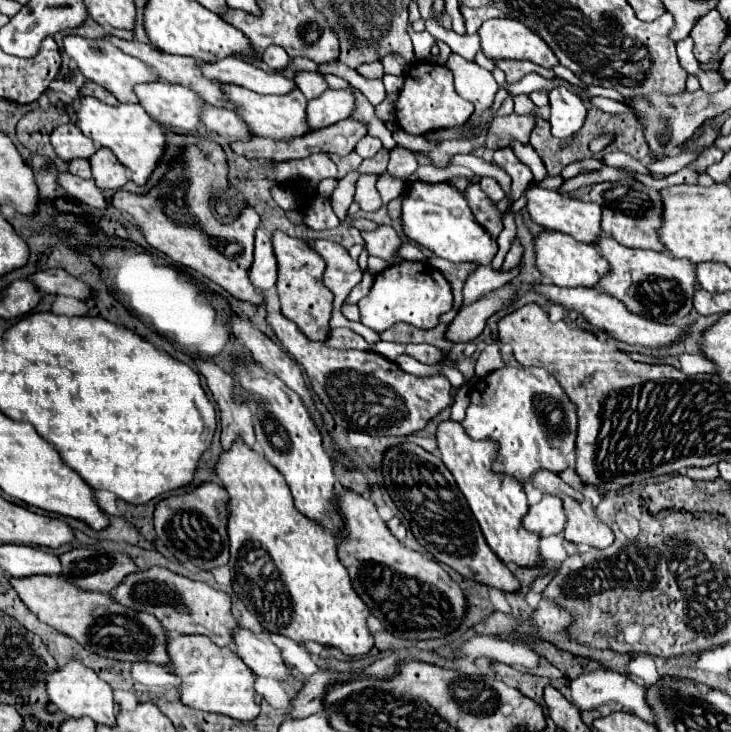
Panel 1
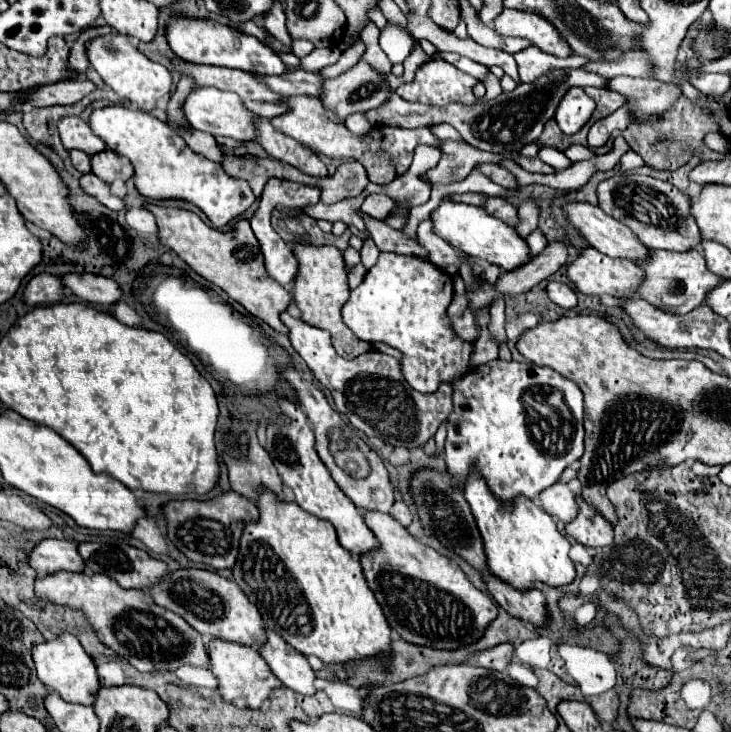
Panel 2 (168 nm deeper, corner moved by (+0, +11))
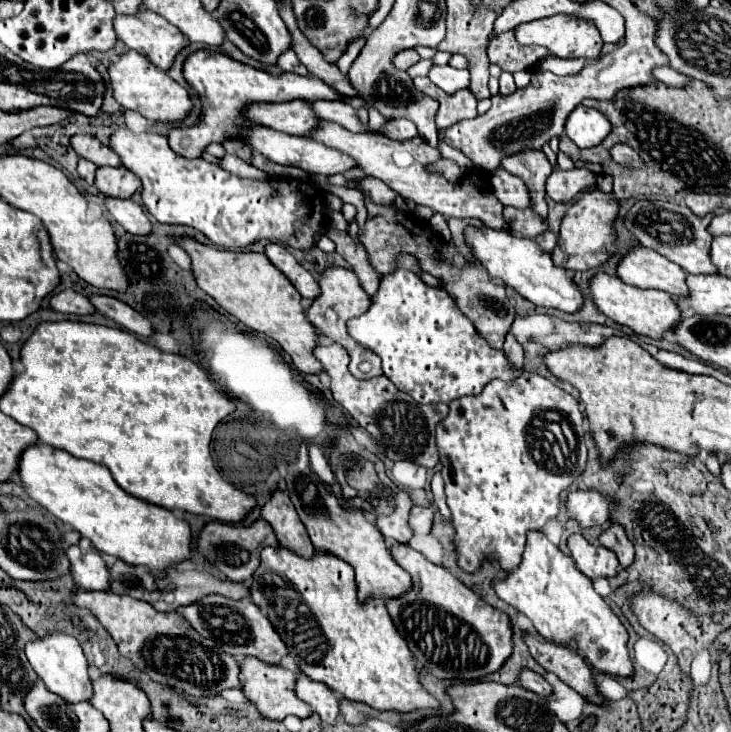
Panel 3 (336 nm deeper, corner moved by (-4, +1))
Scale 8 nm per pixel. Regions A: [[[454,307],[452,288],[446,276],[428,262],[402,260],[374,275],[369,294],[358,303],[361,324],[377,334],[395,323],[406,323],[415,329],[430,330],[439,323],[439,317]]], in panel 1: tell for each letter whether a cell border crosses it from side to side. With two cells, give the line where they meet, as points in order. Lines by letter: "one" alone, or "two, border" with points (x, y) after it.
A: one

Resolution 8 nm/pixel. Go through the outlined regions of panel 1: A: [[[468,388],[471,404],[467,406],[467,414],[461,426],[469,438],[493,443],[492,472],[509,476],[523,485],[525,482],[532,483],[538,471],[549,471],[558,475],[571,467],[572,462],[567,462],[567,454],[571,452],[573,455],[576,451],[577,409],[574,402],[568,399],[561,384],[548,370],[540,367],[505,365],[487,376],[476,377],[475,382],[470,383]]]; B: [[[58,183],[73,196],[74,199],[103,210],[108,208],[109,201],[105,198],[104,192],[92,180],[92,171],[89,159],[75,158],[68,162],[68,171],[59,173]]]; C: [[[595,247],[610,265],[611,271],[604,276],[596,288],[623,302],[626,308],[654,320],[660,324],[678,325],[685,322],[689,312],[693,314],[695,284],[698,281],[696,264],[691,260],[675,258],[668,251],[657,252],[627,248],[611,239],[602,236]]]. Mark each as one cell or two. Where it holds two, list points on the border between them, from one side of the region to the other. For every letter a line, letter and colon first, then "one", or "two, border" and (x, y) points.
A: one
B: two, border (68, 172), (83, 178), (91, 178)
C: one

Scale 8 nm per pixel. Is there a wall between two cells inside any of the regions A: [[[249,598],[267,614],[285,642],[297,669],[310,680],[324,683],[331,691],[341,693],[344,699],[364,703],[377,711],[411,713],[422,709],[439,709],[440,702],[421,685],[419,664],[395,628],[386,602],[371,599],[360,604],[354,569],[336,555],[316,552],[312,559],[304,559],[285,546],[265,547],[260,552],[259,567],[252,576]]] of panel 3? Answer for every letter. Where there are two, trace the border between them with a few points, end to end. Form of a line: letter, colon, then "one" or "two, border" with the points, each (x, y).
A: one

